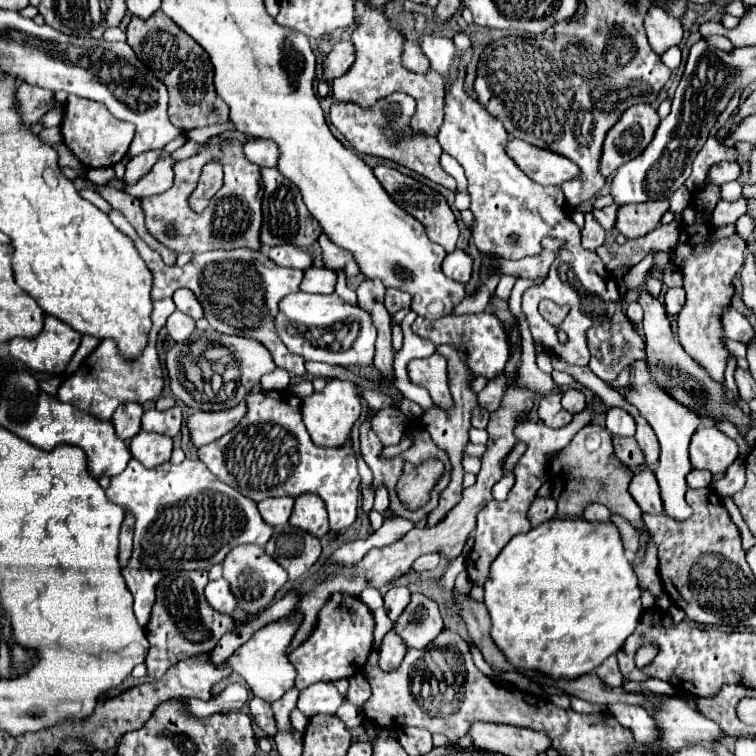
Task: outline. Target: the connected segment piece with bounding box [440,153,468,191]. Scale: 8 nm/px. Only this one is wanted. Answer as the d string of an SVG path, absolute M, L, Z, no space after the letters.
M442 155L440 157L440 163L442 163L442 167L444 167L444 171L448 171L456 181L458 181L458 191L466 191L466 187L468 187L468 183L466 183L466 175L464 175L464 169L450 157L450 155Z

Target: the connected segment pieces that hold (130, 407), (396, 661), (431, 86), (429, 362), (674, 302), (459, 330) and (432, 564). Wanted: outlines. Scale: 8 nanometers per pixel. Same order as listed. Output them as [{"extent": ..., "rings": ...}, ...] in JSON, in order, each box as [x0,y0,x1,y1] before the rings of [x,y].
[{"extent":[112,403,144,441],"rings":[[[124,403],[116,409],[116,413],[112,415],[112,423],[116,429],[116,435],[124,441],[132,439],[136,433],[140,433],[140,417],[142,417],[144,409],[138,403]]]},{"extent":[380,631,406,671],"rings":[[[396,631],[386,633],[382,645],[380,645],[380,669],[384,671],[392,671],[400,665],[400,661],[404,659],[406,647],[404,641],[400,639],[400,635]]]},{"extent":[332,1,444,135],"rings":[[[358,1],[356,11],[358,11],[356,17],[360,17],[360,25],[356,25],[356,31],[352,33],[352,43],[356,47],[356,61],[352,63],[352,67],[348,69],[346,75],[342,75],[334,81],[334,85],[332,85],[334,99],[340,99],[340,101],[348,99],[348,101],[356,101],[358,105],[368,107],[376,99],[386,97],[388,93],[406,91],[408,95],[412,95],[418,101],[416,113],[412,117],[412,129],[426,131],[428,135],[436,135],[442,125],[442,117],[444,117],[442,77],[434,69],[430,69],[424,75],[418,75],[418,73],[412,73],[402,67],[400,53],[402,53],[404,37],[396,29],[388,27],[384,9],[364,9],[364,5],[360,5],[360,1]]]},{"extent":[408,353,454,411],"rings":[[[438,353],[426,359],[412,359],[408,363],[408,377],[414,385],[426,387],[434,399],[434,405],[448,411],[454,407],[454,399],[448,387],[446,359]]]},{"extent":[666,287,686,315],"rings":[[[674,287],[674,289],[668,289],[668,293],[666,293],[666,311],[668,311],[668,315],[678,315],[680,313],[680,309],[684,307],[684,303],[686,303],[686,293],[684,293],[684,289],[680,289],[680,287]]]},{"extent":[412,311,512,379],"rings":[[[488,311],[474,313],[474,315],[458,315],[458,317],[448,315],[448,317],[436,319],[436,321],[416,317],[416,321],[412,323],[412,331],[418,333],[420,337],[430,337],[436,345],[452,343],[456,347],[462,347],[468,353],[466,361],[468,361],[468,367],[474,371],[474,377],[478,377],[478,375],[484,375],[488,379],[496,377],[506,367],[506,363],[510,361],[510,355],[512,355],[508,331],[504,329],[502,321],[494,313],[488,313]]]},{"extent":[412,553,440,571],"rings":[[[436,553],[436,555],[424,555],[424,557],[418,557],[414,563],[412,563],[412,567],[416,569],[416,571],[432,571],[432,569],[436,569],[438,567],[438,563],[440,563],[440,555]]]}]

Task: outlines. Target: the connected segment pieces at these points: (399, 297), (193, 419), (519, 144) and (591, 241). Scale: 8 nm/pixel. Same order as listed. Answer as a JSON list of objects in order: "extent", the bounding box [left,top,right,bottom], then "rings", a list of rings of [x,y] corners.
[{"extent":[386,289,410,315],"rings":[[[388,289],[386,291],[386,309],[390,315],[394,315],[396,311],[404,309],[404,307],[410,307],[410,297],[408,293],[404,291],[398,291],[398,289]]]},{"extent":[188,401,246,447],"rings":[[[246,401],[228,411],[194,411],[188,419],[192,443],[200,447],[216,441],[220,435],[226,435],[230,429],[234,429],[246,411]]]},{"extent":[508,139,580,185],"rings":[[[510,139],[508,155],[512,155],[516,165],[540,185],[562,185],[564,181],[580,177],[580,167],[570,159],[520,139]]]},{"extent":[582,213,604,251],"rings":[[[586,213],[586,223],[582,229],[582,245],[588,251],[594,251],[604,245],[604,229],[596,223],[596,219],[592,217],[592,213]]]}]

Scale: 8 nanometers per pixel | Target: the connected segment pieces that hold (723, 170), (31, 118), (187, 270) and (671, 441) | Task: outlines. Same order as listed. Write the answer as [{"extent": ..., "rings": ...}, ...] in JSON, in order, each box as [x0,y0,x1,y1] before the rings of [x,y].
[{"extent":[706,161,740,185],"rings":[[[720,161],[720,163],[710,167],[706,183],[708,185],[722,185],[722,183],[728,183],[728,181],[736,181],[738,177],[740,177],[740,165],[738,163]]]},{"extent":[16,83,52,127],"rings":[[[20,83],[16,87],[16,109],[20,111],[20,119],[26,127],[40,121],[40,117],[50,109],[52,91],[32,87],[28,83]]]},{"extent":[108,209,304,375],"rings":[[[112,209],[108,213],[110,221],[128,237],[132,237],[134,245],[142,253],[140,257],[146,261],[150,271],[154,273],[154,285],[152,285],[152,299],[168,299],[174,295],[176,289],[188,287],[194,291],[198,297],[200,305],[204,307],[204,317],[216,329],[218,333],[226,335],[240,335],[240,337],[252,337],[256,341],[262,341],[264,347],[272,353],[276,359],[276,365],[286,369],[288,373],[294,375],[304,375],[304,359],[300,355],[294,355],[286,349],[286,345],[272,333],[272,317],[278,313],[278,301],[288,295],[298,291],[298,285],[302,281],[302,271],[300,269],[288,269],[280,267],[274,261],[268,261],[268,257],[262,251],[252,251],[252,249],[232,249],[232,251],[208,251],[202,253],[200,257],[194,257],[190,263],[184,267],[168,267],[164,265],[162,257],[156,255],[144,241],[140,241],[138,233],[128,225],[126,217]]]},{"extent":[624,381,700,521],"rings":[[[652,381],[646,383],[646,385],[624,387],[624,399],[640,411],[640,415],[650,423],[650,427],[654,429],[654,433],[660,441],[660,461],[654,469],[654,475],[656,475],[658,485],[660,485],[660,493],[662,493],[662,501],[664,501],[664,513],[678,519],[678,521],[688,519],[692,515],[692,509],[684,501],[684,493],[688,489],[684,477],[692,469],[690,459],[688,459],[688,445],[690,445],[692,435],[696,433],[696,429],[700,425],[698,413],[694,413],[686,405],[680,405],[672,395],[668,395],[660,385],[656,385]]]}]

